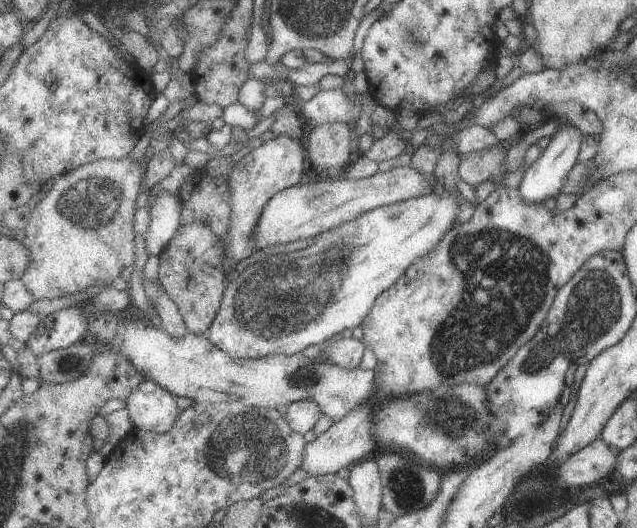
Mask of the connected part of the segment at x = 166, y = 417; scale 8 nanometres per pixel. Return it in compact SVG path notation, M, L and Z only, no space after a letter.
M142 380L125 399L125 408L136 429L155 434L166 433L182 409L176 406L176 397L153 381Z

